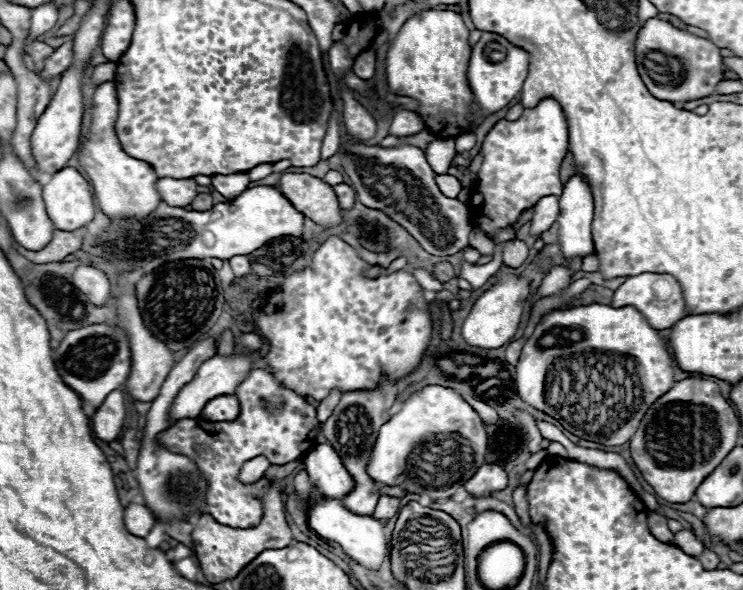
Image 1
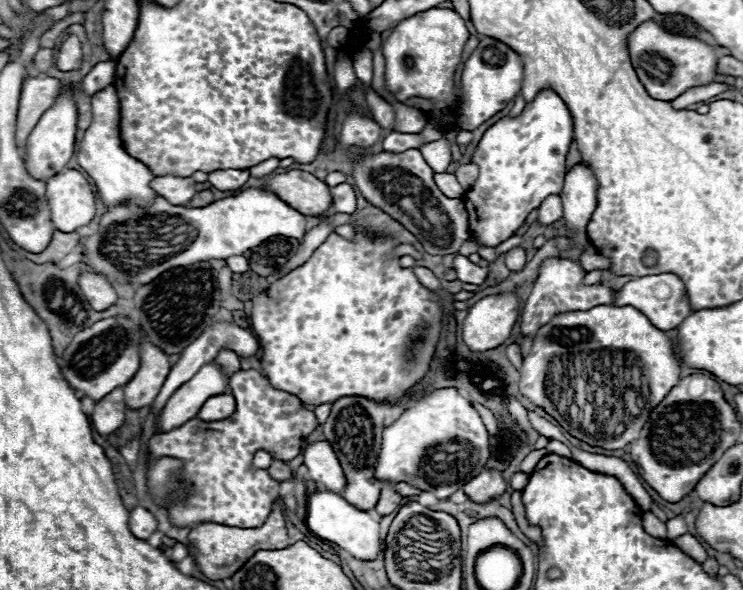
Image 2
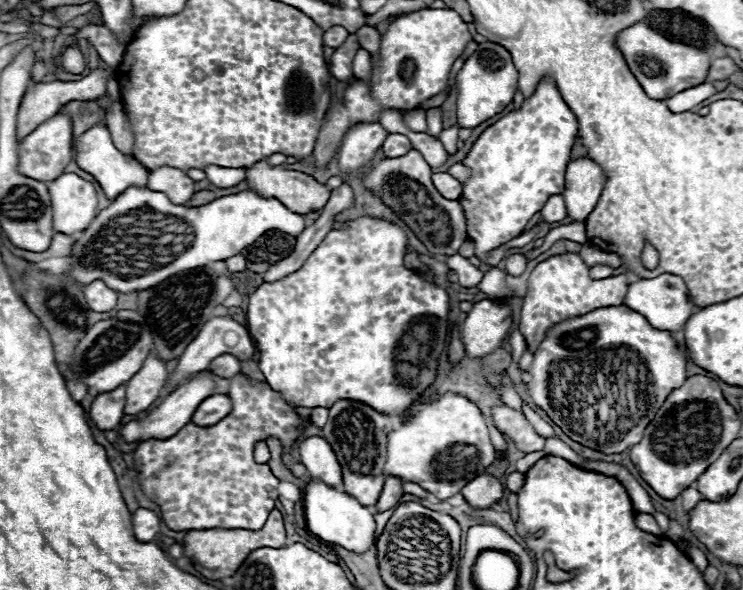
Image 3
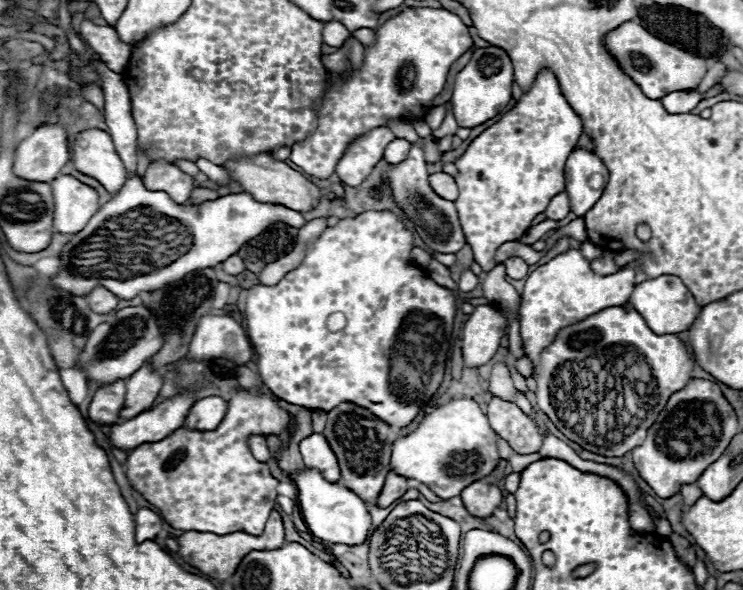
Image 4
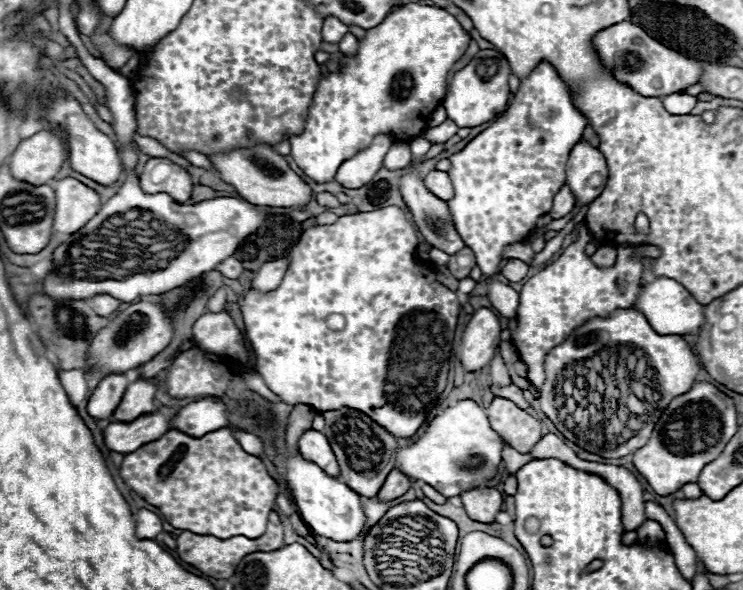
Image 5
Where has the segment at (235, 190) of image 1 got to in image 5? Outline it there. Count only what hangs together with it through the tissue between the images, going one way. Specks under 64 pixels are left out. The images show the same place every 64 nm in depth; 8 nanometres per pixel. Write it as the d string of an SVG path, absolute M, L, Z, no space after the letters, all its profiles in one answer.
M188 150L188 152L184 152L184 154L182 154L182 158L186 158L188 162L192 162L194 166L200 166L200 168L210 170L210 160L208 160L208 156L204 156L204 154L200 154L200 152Z

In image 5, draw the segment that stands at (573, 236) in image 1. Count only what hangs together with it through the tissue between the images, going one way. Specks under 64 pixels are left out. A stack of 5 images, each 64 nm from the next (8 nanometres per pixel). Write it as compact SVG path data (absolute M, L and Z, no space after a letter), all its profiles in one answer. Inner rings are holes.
M580 140L568 158L568 166L566 166L566 184L570 186L570 190L576 196L576 204L584 206L588 202L592 202L594 198L600 196L604 182L608 178L608 170L606 170L606 158L602 156L602 152L594 146L590 146L588 142ZM600 176L600 184L592 186L592 178Z

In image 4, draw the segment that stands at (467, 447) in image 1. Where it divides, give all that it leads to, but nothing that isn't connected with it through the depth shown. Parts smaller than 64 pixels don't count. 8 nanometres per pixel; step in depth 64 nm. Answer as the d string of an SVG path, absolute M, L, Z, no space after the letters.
M450 400L424 414L420 424L398 438L392 446L392 470L404 478L430 486L442 500L460 496L460 492L476 480L486 478L498 464L498 438L490 428L480 406L470 400Z

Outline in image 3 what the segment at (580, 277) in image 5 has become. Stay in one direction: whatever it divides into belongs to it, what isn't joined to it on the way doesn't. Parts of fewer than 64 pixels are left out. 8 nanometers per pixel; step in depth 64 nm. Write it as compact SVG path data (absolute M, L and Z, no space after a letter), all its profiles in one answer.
M568 252L560 256L552 256L544 262L540 262L528 280L528 290L524 296L522 312L520 312L520 332L526 338L528 350L534 354L536 348L544 342L546 332L572 316L584 316L592 310L606 308L606 306L620 306L624 302L624 296L628 292L628 280L626 274L592 280L588 274L588 266L582 262L580 254Z

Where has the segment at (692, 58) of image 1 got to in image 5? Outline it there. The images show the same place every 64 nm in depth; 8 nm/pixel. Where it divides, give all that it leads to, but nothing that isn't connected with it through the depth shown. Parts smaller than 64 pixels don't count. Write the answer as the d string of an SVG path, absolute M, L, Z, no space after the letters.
M620 22L600 30L592 38L592 48L596 50L602 66L610 70L618 82L630 86L634 92L648 98L668 96L678 90L684 90L686 86L696 84L702 72L702 62L690 60L678 54L676 50L662 46L658 40L648 36L642 28L638 28L632 22Z

